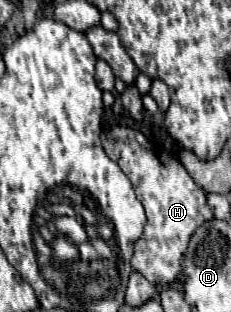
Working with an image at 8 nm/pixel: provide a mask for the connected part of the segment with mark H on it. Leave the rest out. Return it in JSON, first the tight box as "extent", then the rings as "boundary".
{"extent":[100,127,214,289],"boundary":[[[112,127],[102,131],[100,141],[106,155],[126,173],[136,197],[146,209],[146,225],[142,237],[134,245],[132,269],[142,273],[150,283],[158,285],[158,289],[170,287],[176,281],[184,283],[184,271],[180,271],[184,247],[188,247],[188,239],[192,237],[192,231],[200,227],[200,223],[214,219],[214,213],[208,205],[208,193],[194,183],[180,161],[168,159],[168,163],[164,163],[155,148],[156,144],[150,147],[148,139],[136,129]]]}

